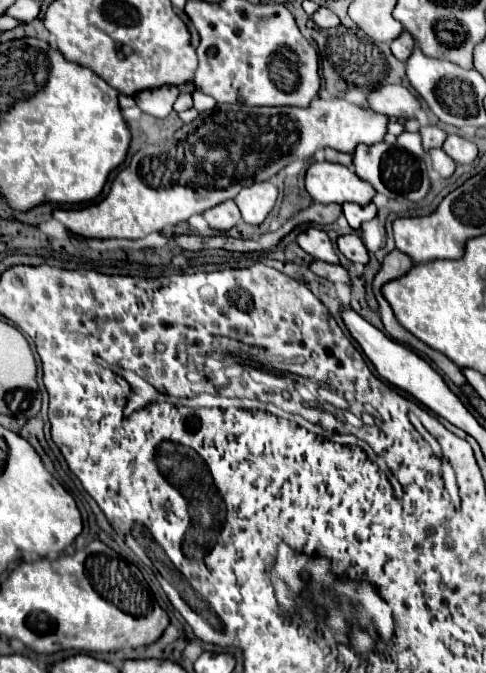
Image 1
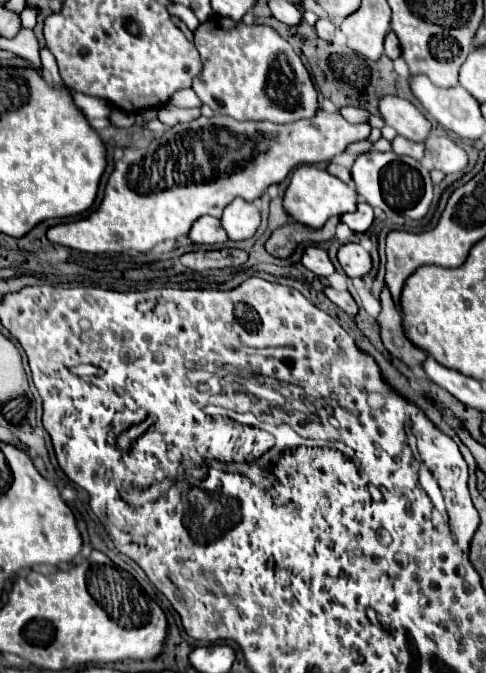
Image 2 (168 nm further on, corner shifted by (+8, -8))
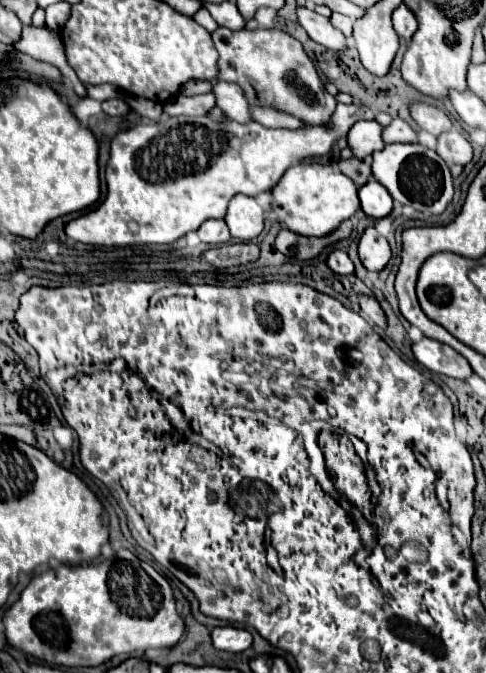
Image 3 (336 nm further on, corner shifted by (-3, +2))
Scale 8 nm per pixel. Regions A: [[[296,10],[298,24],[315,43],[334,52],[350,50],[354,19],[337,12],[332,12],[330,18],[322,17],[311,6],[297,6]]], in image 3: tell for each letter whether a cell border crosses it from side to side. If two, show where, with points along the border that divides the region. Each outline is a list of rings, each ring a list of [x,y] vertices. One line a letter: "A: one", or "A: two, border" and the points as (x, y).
A: two, border (330, 18), (329, 20), (350, 39)

